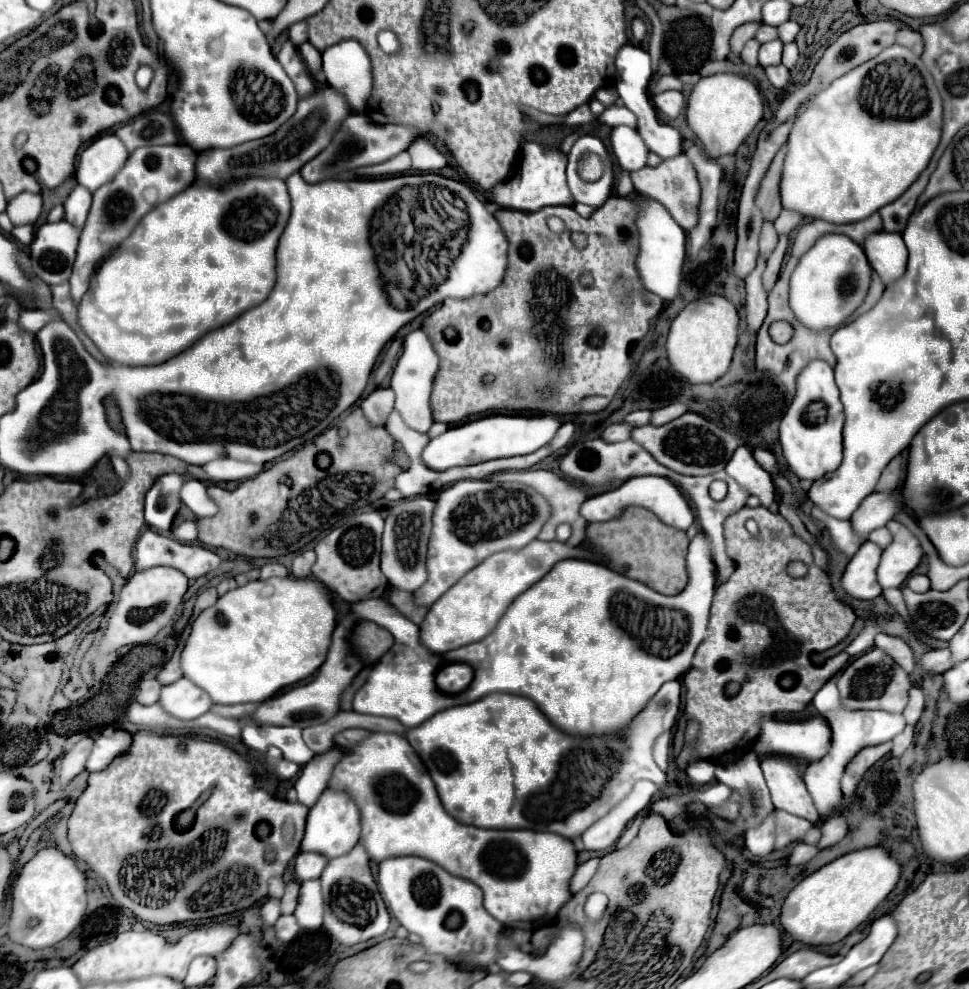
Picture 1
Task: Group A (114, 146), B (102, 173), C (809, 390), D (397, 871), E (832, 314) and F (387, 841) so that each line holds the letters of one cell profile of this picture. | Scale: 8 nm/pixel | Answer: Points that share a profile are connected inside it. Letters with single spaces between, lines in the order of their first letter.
A B
C
D
E
F

